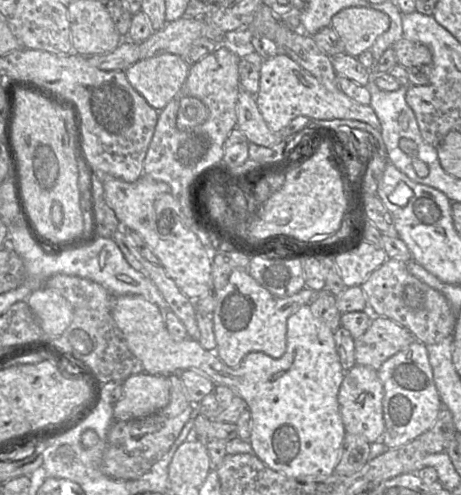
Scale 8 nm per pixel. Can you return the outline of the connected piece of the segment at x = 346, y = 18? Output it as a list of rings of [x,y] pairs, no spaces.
[[[349,7],[336,13],[330,26],[341,39],[344,52],[357,57],[389,28],[390,18],[370,7]]]

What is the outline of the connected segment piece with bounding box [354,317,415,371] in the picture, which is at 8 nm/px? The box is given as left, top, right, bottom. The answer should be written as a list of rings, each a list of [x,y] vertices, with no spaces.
[[[378,317],[371,320],[366,332],[355,340],[355,359],[378,371],[390,357],[415,341],[415,336],[397,322]]]

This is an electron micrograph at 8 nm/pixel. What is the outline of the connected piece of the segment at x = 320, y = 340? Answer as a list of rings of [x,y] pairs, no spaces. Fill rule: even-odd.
[[[112,295],[112,309],[111,314],[115,323],[122,331],[125,336],[127,345],[130,351],[138,358],[143,364],[144,370],[148,374],[152,375],[171,375],[179,374],[184,370],[194,370],[197,372],[203,373],[207,376],[215,386],[227,386],[233,389],[240,397],[242,397],[248,404],[248,409],[252,417],[252,430],[250,437],[250,444],[254,450],[254,455],[256,455],[260,460],[262,460],[269,468],[272,470],[281,472],[291,478],[300,478],[300,477],[328,477],[335,472],[336,466],[338,465],[343,450],[343,442],[346,435],[346,430],[342,421],[340,407],[338,402],[338,392],[345,377],[346,371],[343,369],[339,355],[336,350],[335,340],[333,332],[329,326],[320,318],[315,316],[310,309],[310,306],[302,306],[296,313],[291,315],[287,320],[287,347],[284,355],[280,358],[273,358],[263,352],[251,352],[248,353],[239,366],[229,367],[227,366],[216,354],[214,351],[205,350],[197,340],[188,338],[185,340],[177,341],[174,340],[169,334],[164,317],[155,304],[147,301],[141,296],[138,295],[122,295],[122,296],[113,296]]]

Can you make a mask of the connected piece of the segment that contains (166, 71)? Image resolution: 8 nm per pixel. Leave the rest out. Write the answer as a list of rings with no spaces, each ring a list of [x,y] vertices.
[[[161,54],[137,61],[124,73],[147,103],[161,111],[181,91],[189,68],[179,55]]]

